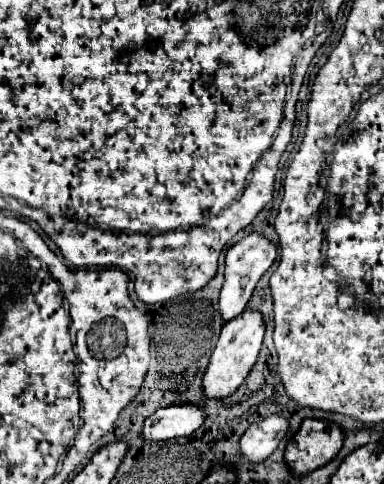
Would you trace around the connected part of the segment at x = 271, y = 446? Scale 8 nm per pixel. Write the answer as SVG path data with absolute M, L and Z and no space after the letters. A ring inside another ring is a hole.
M270 414L254 422L240 438L240 452L252 464L268 458L288 432L288 420L282 414Z

